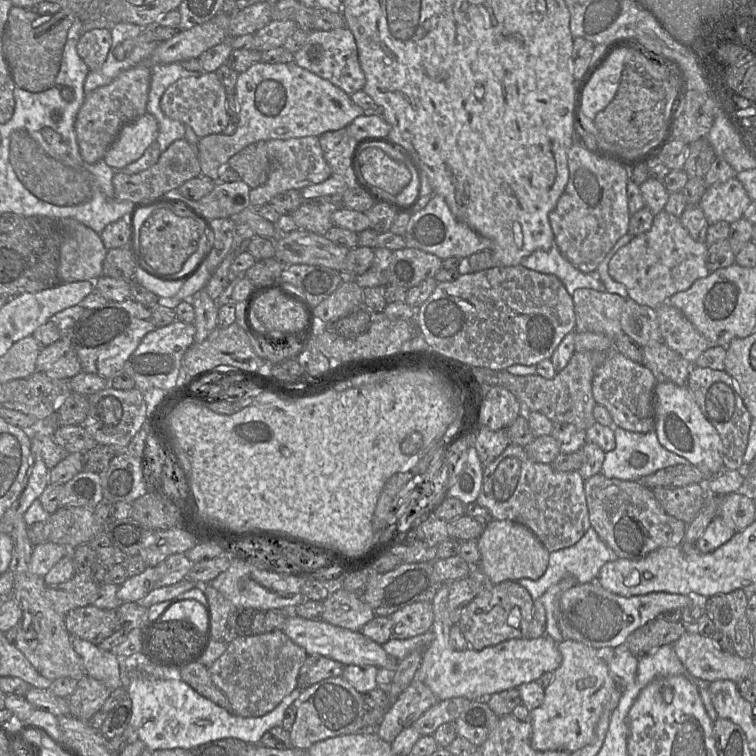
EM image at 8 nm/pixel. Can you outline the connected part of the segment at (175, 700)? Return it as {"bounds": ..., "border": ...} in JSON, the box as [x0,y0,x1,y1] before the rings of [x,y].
{"bounds":[120,659,303,751],"border":[[[120,659],[120,679],[122,686],[127,689],[127,694],[132,701],[130,725],[134,727],[139,739],[143,741],[151,751],[175,748],[182,748],[189,751],[207,742],[224,738],[236,738],[247,744],[260,745],[262,736],[268,730],[273,727],[282,727],[286,709],[293,704],[303,691],[296,687],[271,712],[261,717],[245,718],[234,715],[231,711],[225,710],[200,695],[177,675],[171,675],[168,678],[150,678],[144,674],[137,673],[136,670],[138,670],[138,667],[134,668],[132,660]]]}

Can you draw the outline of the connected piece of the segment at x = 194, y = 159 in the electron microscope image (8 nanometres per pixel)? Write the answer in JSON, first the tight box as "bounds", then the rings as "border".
{"bounds":[112,139,201,205],"border":[[[180,139],[173,142],[163,151],[158,161],[150,168],[136,174],[116,171],[112,184],[115,191],[115,199],[130,201],[133,205],[138,205],[168,196],[166,195],[168,192],[178,189],[186,181],[201,174],[198,147],[189,144],[185,139]]]}

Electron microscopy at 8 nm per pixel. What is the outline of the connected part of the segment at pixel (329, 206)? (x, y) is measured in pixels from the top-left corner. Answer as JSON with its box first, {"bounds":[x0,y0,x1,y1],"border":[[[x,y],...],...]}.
{"bounds":[291,202,341,236],"border":[[[329,202],[322,204],[302,203],[291,215],[298,229],[325,236],[334,226],[332,215],[340,206],[341,204]]]}

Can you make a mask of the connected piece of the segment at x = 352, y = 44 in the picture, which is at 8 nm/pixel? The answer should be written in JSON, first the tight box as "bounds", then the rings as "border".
{"bounds":[293,27,366,96],"border":[[[347,27],[330,31],[310,31],[304,46],[293,55],[298,66],[328,80],[349,96],[363,90],[365,86],[366,78],[359,63],[356,41]]]}

